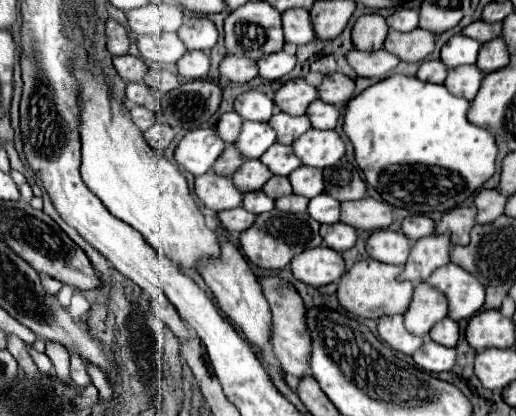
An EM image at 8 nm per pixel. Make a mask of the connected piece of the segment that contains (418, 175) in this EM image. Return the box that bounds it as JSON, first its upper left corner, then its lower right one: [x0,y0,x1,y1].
[342,74,498,214]

